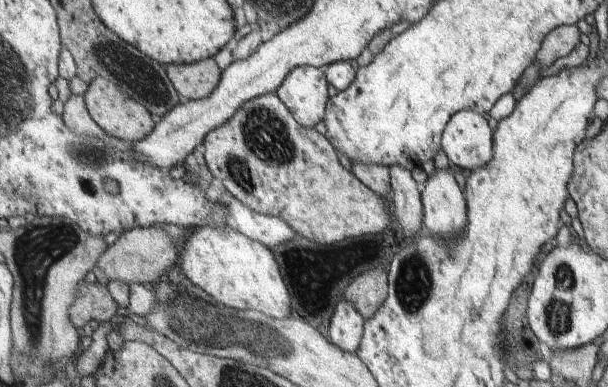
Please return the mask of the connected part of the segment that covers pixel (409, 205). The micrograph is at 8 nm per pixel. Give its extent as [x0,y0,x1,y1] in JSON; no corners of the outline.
[389,164,426,243]

